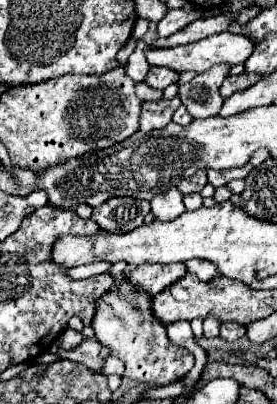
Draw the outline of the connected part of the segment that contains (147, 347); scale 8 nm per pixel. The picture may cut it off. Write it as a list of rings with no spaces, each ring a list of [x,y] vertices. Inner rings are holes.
[[[131,266],[125,270],[123,284],[113,282],[109,292],[105,292],[95,302],[95,314],[91,320],[91,328],[95,330],[95,338],[101,340],[103,346],[111,350],[111,354],[125,364],[125,376],[137,382],[145,382],[151,386],[167,386],[181,380],[193,368],[193,354],[167,338],[165,324],[155,318],[151,308],[151,296],[133,286],[127,278]]]

